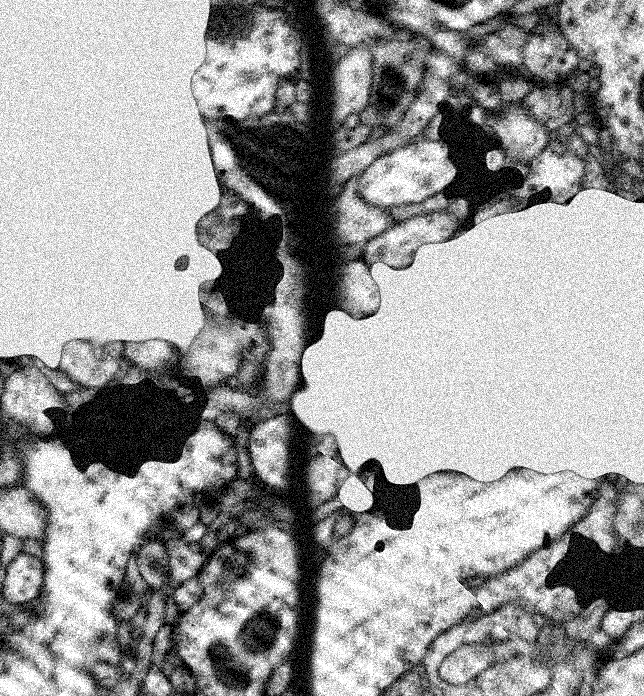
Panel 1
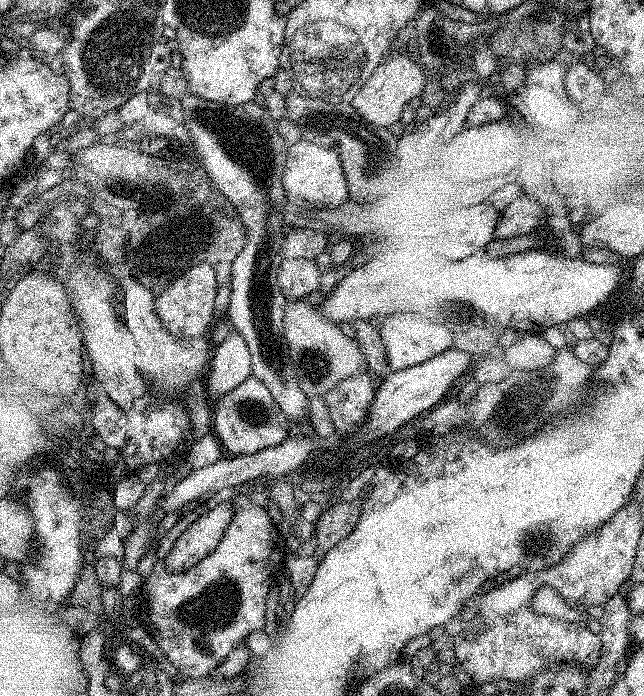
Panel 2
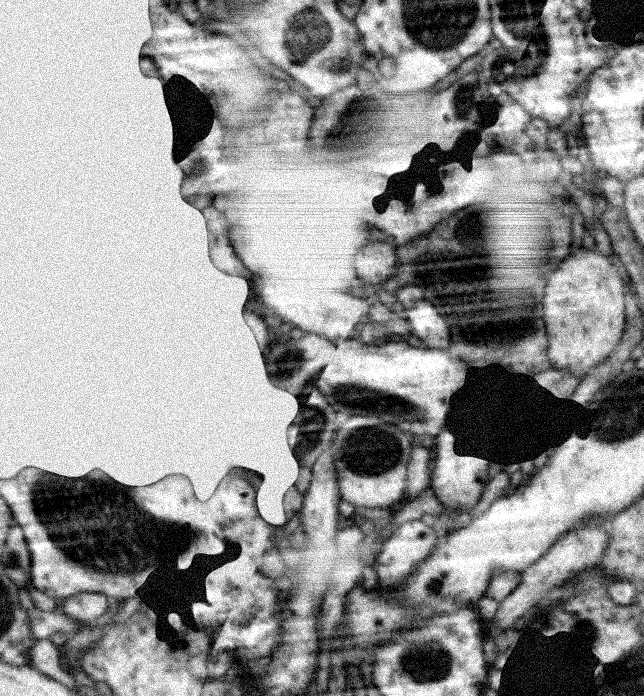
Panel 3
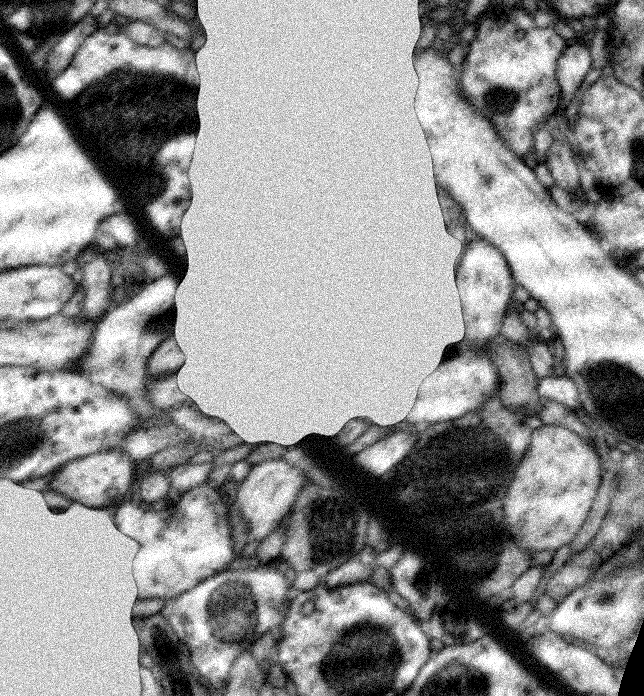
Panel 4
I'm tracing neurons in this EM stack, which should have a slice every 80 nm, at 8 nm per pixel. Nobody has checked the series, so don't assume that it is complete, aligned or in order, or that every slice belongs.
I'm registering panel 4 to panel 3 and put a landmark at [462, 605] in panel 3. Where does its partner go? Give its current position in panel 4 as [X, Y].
[518, 166]

